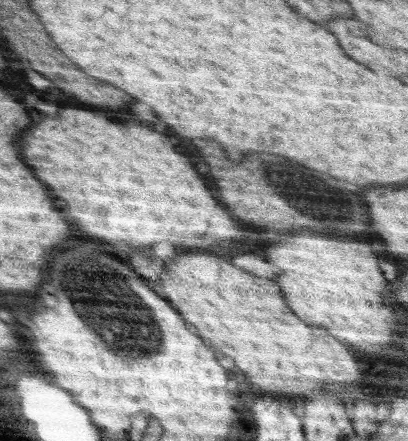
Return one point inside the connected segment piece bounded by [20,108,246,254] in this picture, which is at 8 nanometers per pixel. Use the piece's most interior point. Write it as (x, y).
(144, 197)

